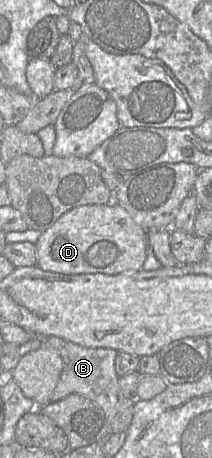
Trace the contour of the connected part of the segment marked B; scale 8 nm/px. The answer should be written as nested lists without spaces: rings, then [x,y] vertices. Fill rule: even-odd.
[[[50,336],[44,342],[60,353],[63,370],[52,394],[51,402],[57,402],[70,394],[83,395],[104,411],[112,433],[127,431],[133,417],[135,399],[126,397],[119,386],[115,370],[117,351],[111,348],[87,348],[57,336]]]

